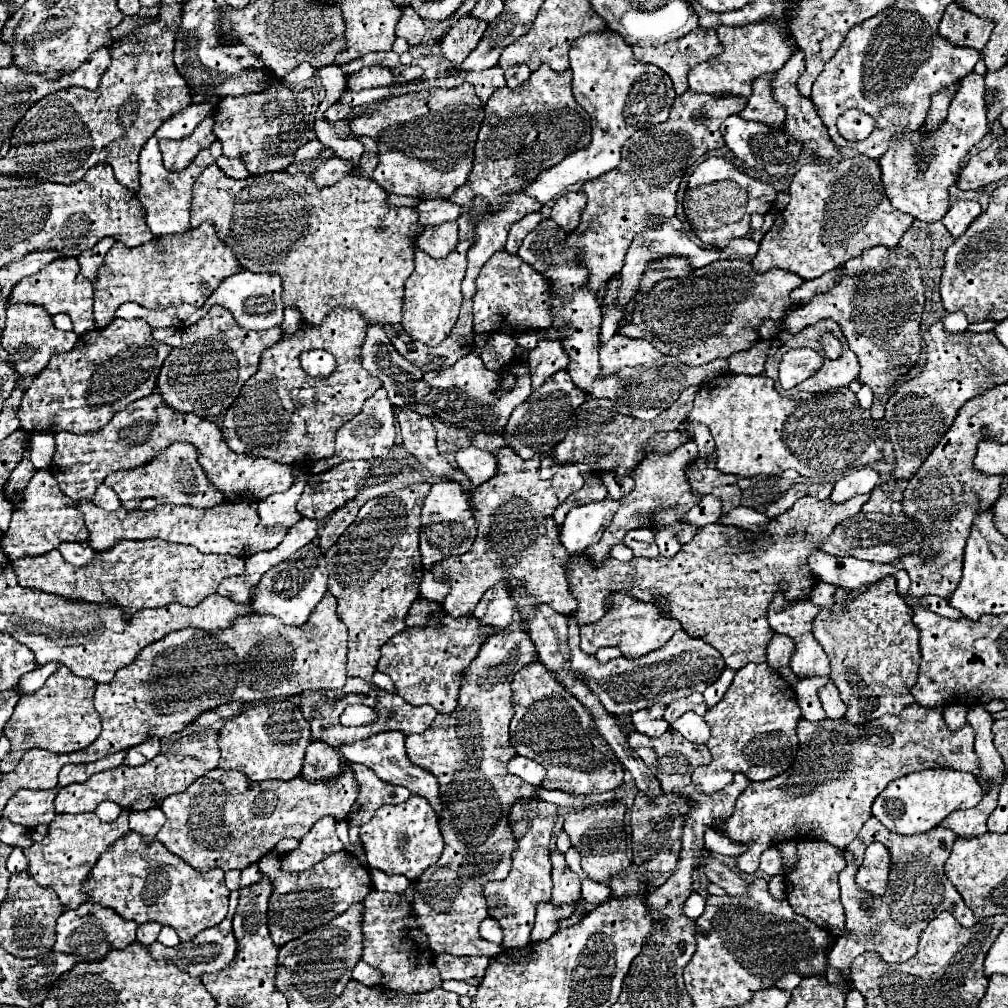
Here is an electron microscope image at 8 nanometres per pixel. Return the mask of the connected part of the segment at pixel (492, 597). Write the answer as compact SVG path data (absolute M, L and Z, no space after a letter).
M497 588L485 592L479 606L475 608L473 616L481 622L481 626L491 626L495 632L503 632L511 626L511 622L517 620L515 602L511 598L511 592L507 588Z

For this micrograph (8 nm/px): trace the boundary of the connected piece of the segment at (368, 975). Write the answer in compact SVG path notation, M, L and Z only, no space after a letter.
M359 962L355 966L355 970L353 970L353 978L359 980L361 984L365 984L365 986L377 986L377 984L381 984L383 974L377 968L373 968L373 966L365 964L365 962Z

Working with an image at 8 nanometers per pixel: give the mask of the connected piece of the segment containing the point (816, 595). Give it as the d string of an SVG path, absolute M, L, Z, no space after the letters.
M819 582L811 591L811 600L819 608L825 607L828 611L833 611L836 589L832 584Z

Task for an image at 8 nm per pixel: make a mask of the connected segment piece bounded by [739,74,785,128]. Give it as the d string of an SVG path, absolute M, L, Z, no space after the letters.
M765 74L755 80L753 94L749 96L749 104L739 116L781 128L785 122L785 108L773 96L771 78L773 78L771 74Z

